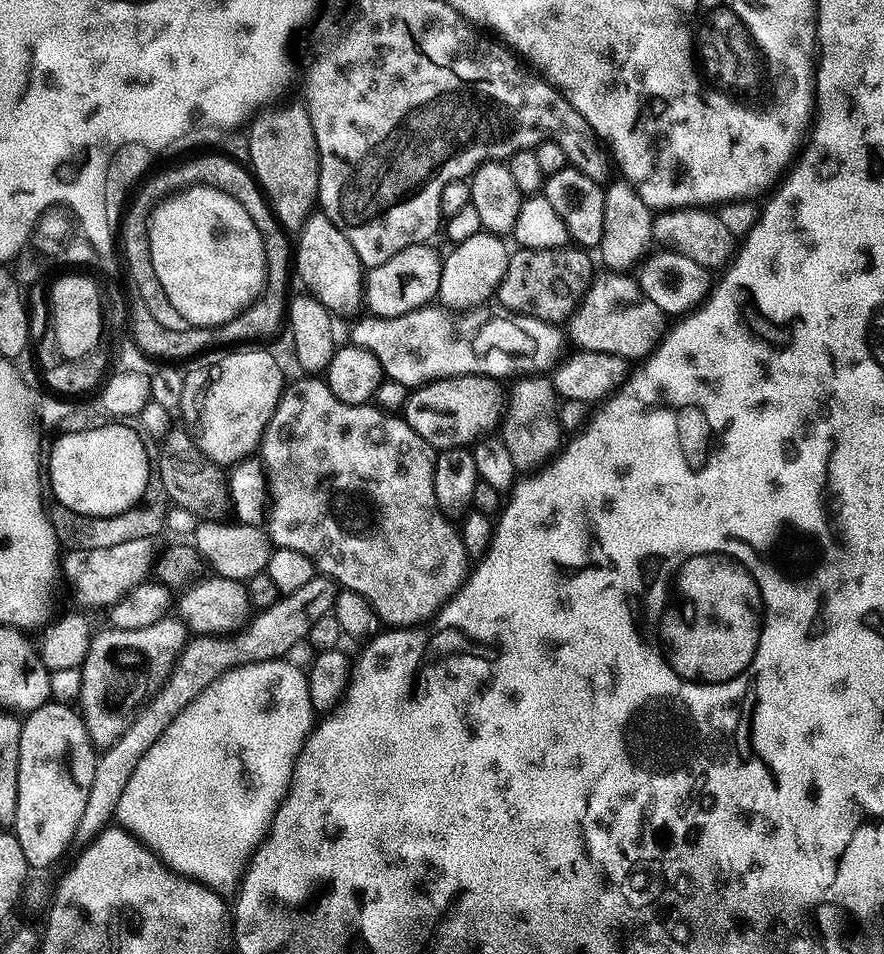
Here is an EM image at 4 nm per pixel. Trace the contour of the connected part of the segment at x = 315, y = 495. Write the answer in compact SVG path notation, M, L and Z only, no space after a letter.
M300 378L285 387L280 395L278 406L266 426L258 449L259 459L268 475L270 507L266 521L266 531L275 547L298 550L298 554L311 556L316 562L317 573L324 573L339 584L341 589L356 591L368 600L373 610L385 625L392 628L415 628L423 626L444 607L445 602L463 586L470 571L470 557L463 548L457 525L441 512L438 498L434 498L434 466L436 452L431 444L413 430L399 415L386 412L382 408L367 404L347 404L328 389L327 383L320 378Z

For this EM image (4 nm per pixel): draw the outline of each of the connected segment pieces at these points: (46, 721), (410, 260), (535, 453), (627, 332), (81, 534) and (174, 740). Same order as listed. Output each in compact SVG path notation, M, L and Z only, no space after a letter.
M49 702L38 706L38 710L27 713L23 717L20 726L20 749L18 750L18 814L14 825L14 835L18 838L18 846L22 846L22 854L26 854L26 862L29 869L48 868L55 860L60 860L64 856L67 848L73 847L72 839L78 830L78 822L82 819L86 798L90 798L90 782L94 782L94 770L98 759L97 749L94 747L90 734L84 725L84 717L80 715L75 707L69 706L64 702Z
M428 242L406 246L406 250L398 250L398 254L394 254L394 258L386 258L386 262L382 262L382 266L367 269L364 277L364 304L371 315L380 318L398 318L398 314L406 314L415 308L429 307L439 297L444 262L441 253L436 253L431 248L432 246Z
M547 375L526 376L513 384L516 385L510 388L506 396L504 418L498 436L504 441L506 449L510 450L511 461L517 473L531 474L543 468L550 458L559 453L566 432L561 427L558 415L556 390Z
M604 270L593 279L588 293L585 294L582 302L576 308L571 320L567 321L566 332L576 343L577 349L585 352L601 352L602 354L618 354L622 359L629 362L640 362L651 356L657 344L664 338L666 331L666 317L662 310L658 310L658 306L654 306L654 302L650 302L650 298L644 296L644 291L635 279L631 280L631 275Z
M153 474L148 478L148 485L142 498L132 508L113 516L87 516L78 514L66 506L56 504L51 509L52 524L56 528L56 538L68 550L102 550L106 546L119 546L134 538L156 538L165 531L170 501L162 486L162 478Z
M281 658L256 661L253 664L240 664L217 677L212 684L206 686L188 703L182 710L182 714L178 714L178 718L174 718L172 725L164 732L164 744L154 742L154 746L150 746L150 750L146 750L142 762L138 762L134 774L130 774L130 782L126 782L126 790L122 790L122 798L118 798L114 820L119 827L136 837L150 852L155 852L160 861L173 872L177 872L179 876L188 876L221 894L235 893L239 889L241 879L256 848L267 836L268 830L272 826L272 819L275 818L276 811L280 809L288 787L292 784L296 760L318 720L317 713L310 702L310 690L305 669L291 664L289 660Z

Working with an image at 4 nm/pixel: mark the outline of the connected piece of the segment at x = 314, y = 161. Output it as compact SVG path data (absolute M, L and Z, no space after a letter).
M303 105L290 108L273 107L271 110L264 110L251 121L252 129L246 132L248 145L250 146L250 158L248 164L250 171L256 178L257 184L268 204L272 207L273 214L278 222L289 234L299 233L300 227L313 215L318 204L320 195L320 155L314 138L314 126L308 117L308 109Z

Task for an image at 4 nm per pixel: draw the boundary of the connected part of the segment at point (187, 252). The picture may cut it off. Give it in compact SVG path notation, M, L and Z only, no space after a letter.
M196 184L193 188L185 188L183 192L161 201L153 209L148 223L148 245L150 262L162 282L162 289L170 298L171 305L186 318L189 326L218 327L230 322L235 316L247 313L247 308L259 298L260 291L266 288L268 271L262 234L258 234L258 226L254 226L250 214L242 210L242 205L230 198L230 194L222 194L222 190Z

